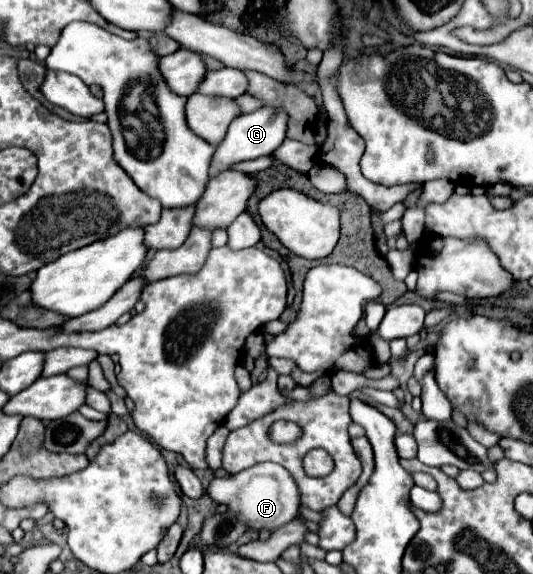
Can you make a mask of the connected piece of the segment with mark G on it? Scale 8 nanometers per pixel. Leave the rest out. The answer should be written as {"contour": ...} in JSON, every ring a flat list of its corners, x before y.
{"contour":[[262,106,260,110,256,110,252,114,236,116,232,120,224,140,216,146,216,150,212,154,210,168,224,172,224,170,230,170,238,162,256,160,260,156,272,154,282,144,282,140,286,138,286,120,288,120,288,116,284,114,284,110,276,110,276,108,268,108,268,106]]}

